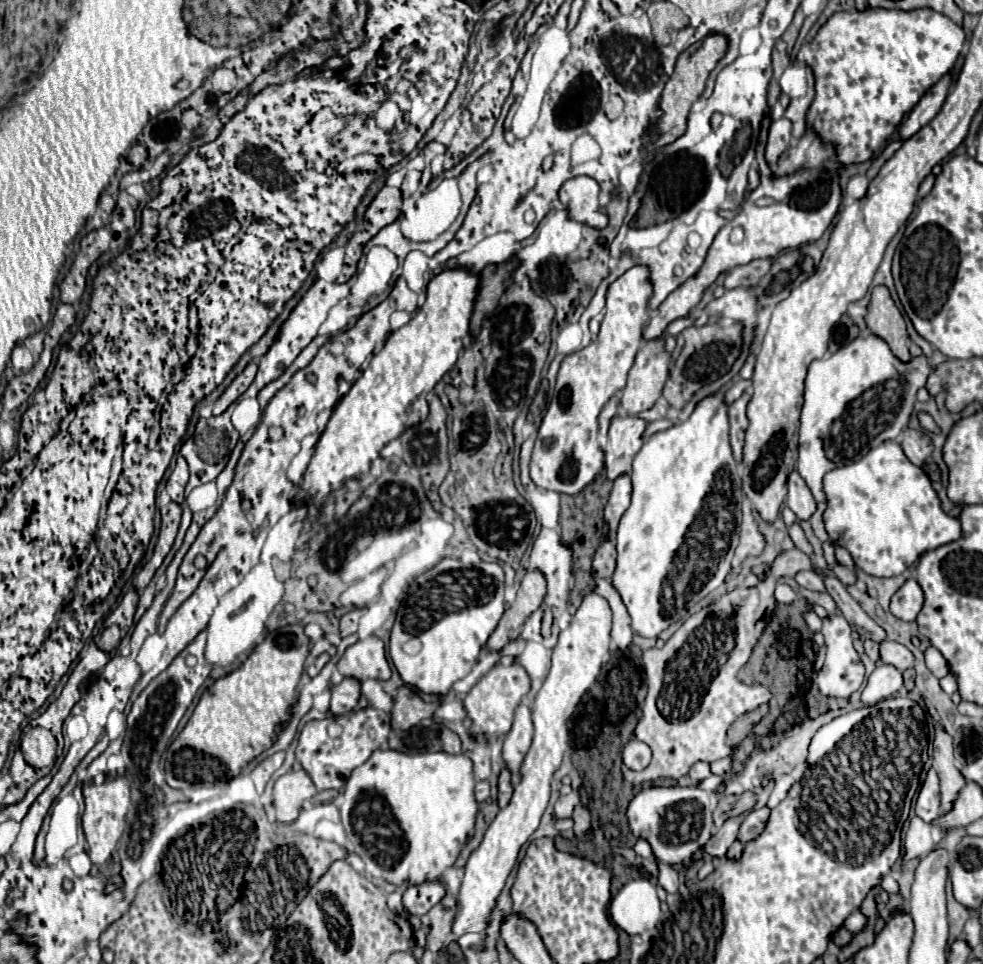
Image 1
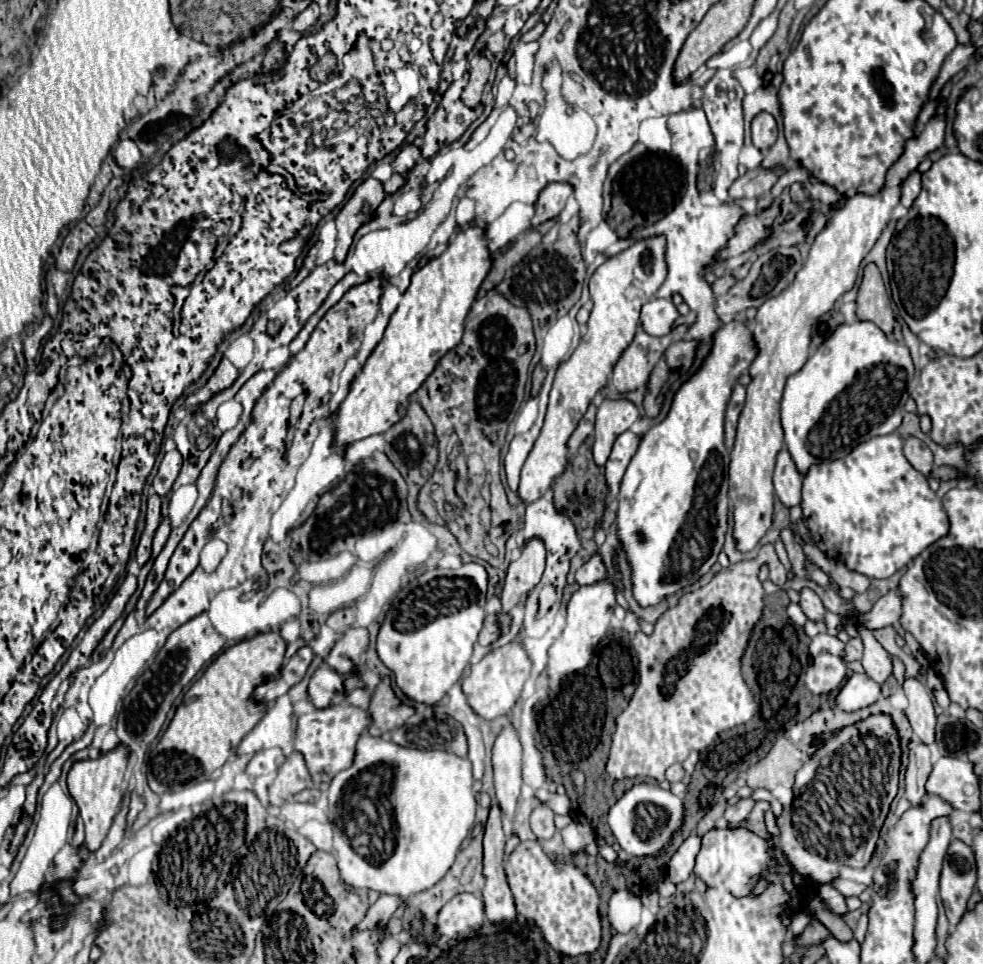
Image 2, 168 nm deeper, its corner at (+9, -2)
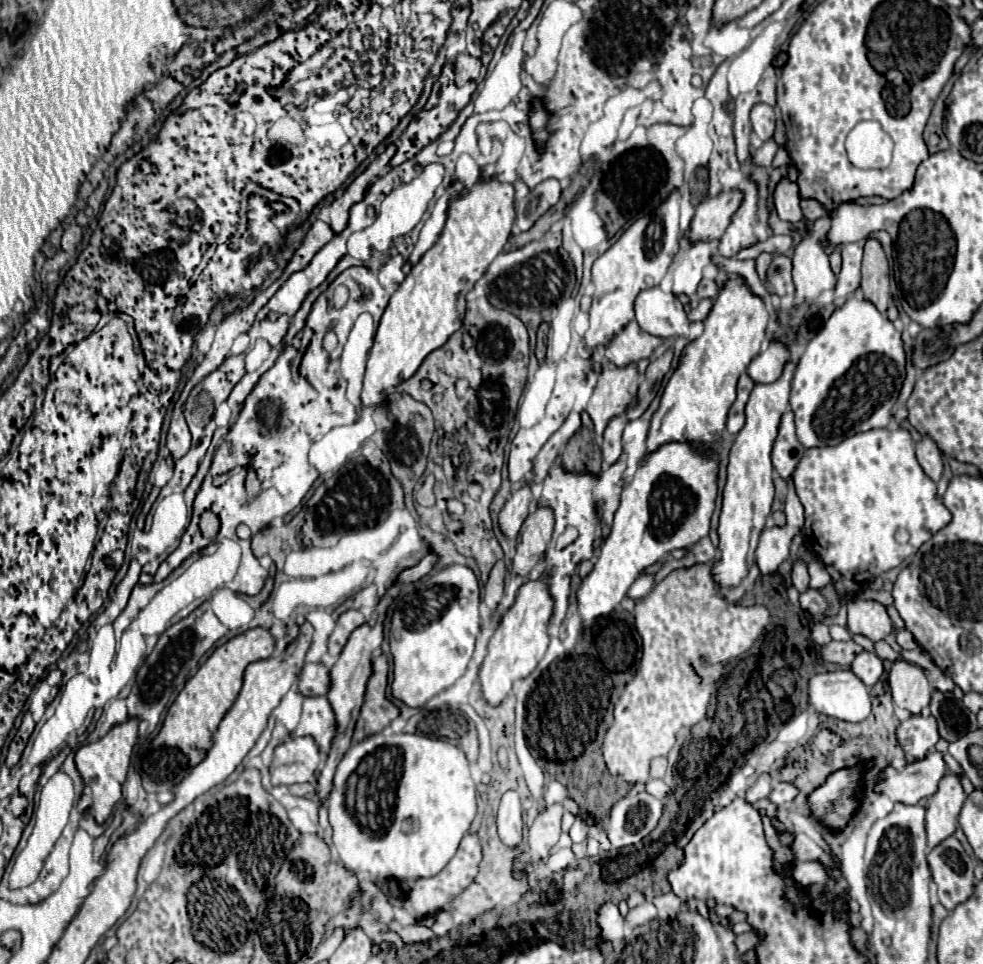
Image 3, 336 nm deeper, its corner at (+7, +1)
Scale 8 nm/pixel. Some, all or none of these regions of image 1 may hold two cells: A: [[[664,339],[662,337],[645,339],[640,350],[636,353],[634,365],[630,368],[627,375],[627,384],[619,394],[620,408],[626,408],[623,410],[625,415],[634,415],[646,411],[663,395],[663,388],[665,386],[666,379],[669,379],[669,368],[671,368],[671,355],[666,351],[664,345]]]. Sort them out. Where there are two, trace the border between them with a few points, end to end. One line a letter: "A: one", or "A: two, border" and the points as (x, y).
A: one

